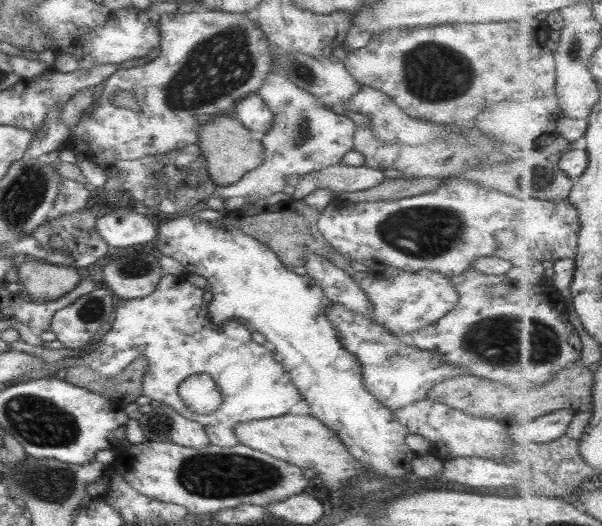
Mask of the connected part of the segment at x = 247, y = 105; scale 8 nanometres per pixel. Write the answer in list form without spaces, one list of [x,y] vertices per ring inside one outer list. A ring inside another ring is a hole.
[[[255,92],[237,101],[230,114],[244,128],[254,132],[265,133],[272,122],[272,113]]]

